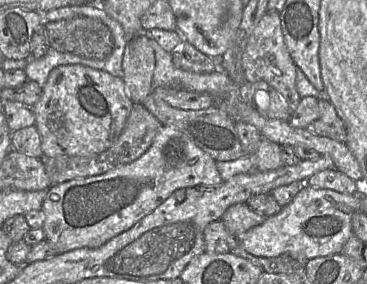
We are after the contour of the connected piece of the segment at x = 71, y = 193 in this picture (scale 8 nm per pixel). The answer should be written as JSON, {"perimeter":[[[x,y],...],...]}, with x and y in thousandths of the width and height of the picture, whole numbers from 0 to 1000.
{"perimeter":[[[439,444],[411,514],[368,567],[275,616],[136,655],[106,743],[120,845],[153,880],[155,898],[218,873],[267,873],[351,810],[477,673],[594,655],[605,641],[580,556],[488,454]]]}

